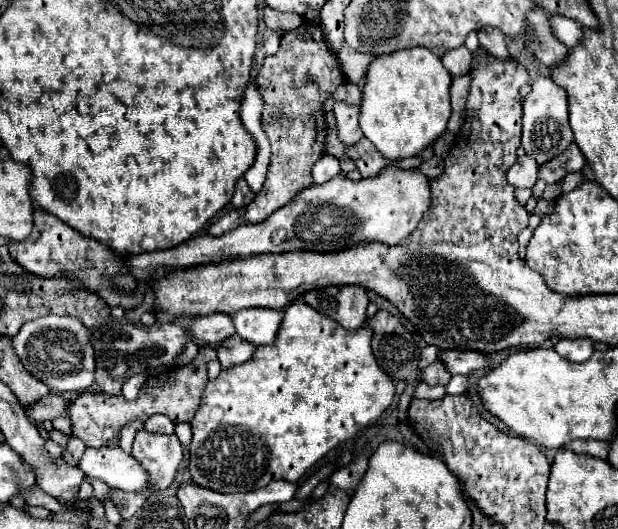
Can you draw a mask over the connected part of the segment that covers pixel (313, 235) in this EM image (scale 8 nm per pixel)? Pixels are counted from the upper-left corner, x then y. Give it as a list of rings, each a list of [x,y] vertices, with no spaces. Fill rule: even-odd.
[[[394,165],[384,167],[376,177],[352,181],[346,175],[336,175],[324,185],[310,185],[296,193],[292,201],[256,225],[240,225],[220,237],[200,235],[174,249],[146,251],[128,257],[126,265],[136,279],[148,279],[158,265],[194,267],[216,263],[230,257],[250,257],[260,253],[284,251],[338,251],[360,241],[382,241],[388,245],[408,237],[422,215],[430,207],[428,177],[416,169],[404,171]]]

